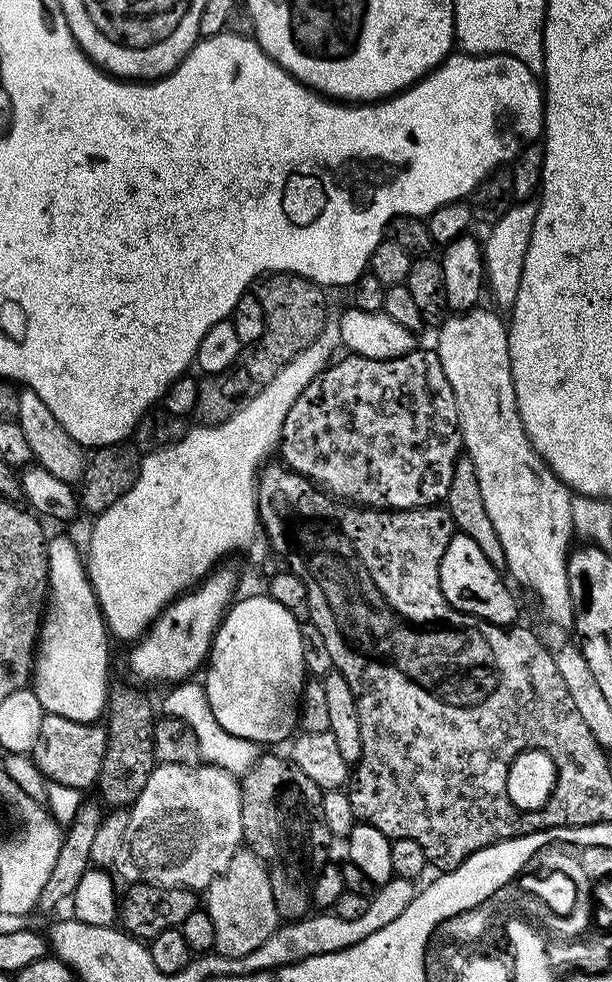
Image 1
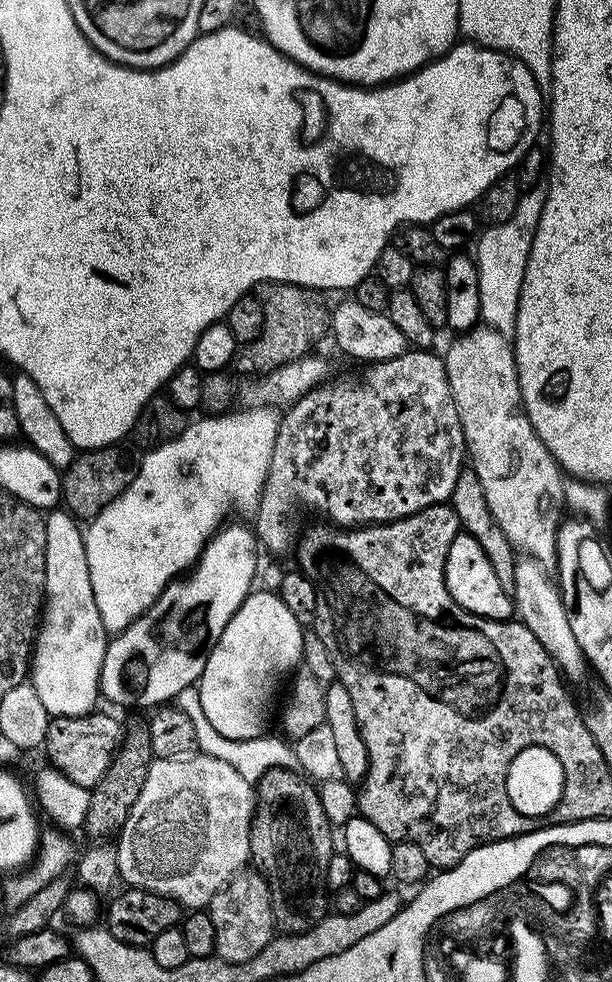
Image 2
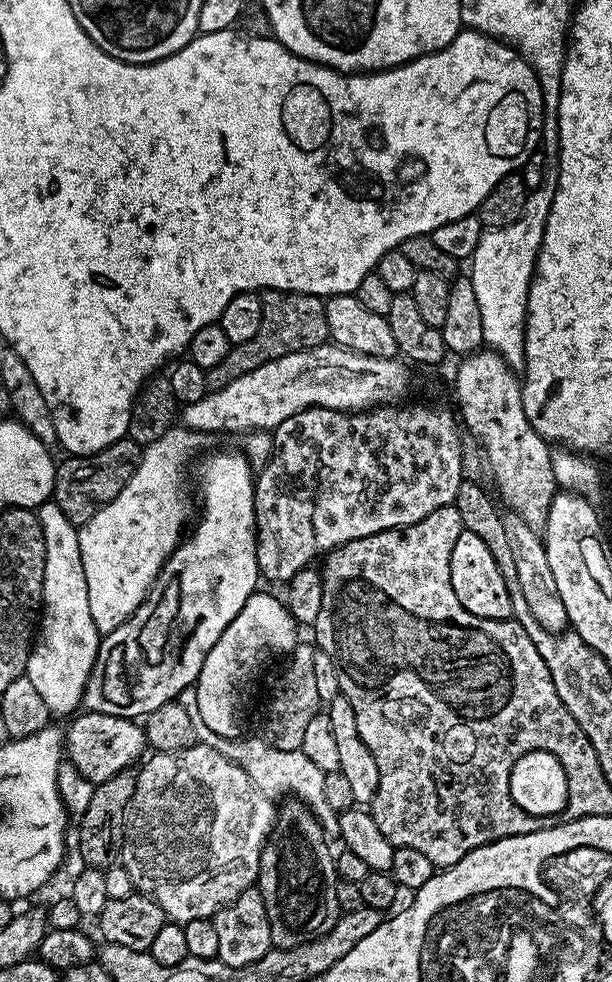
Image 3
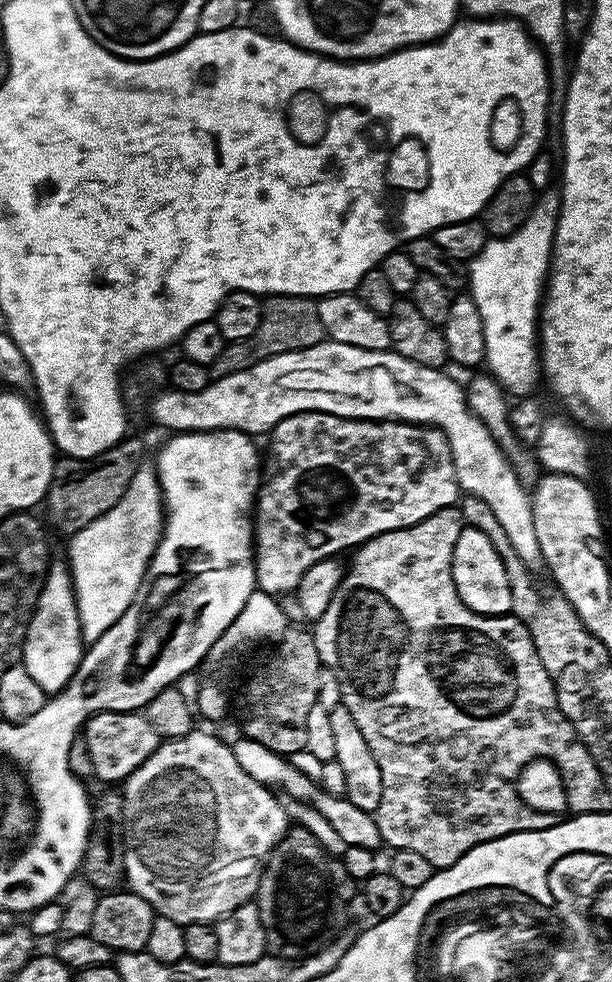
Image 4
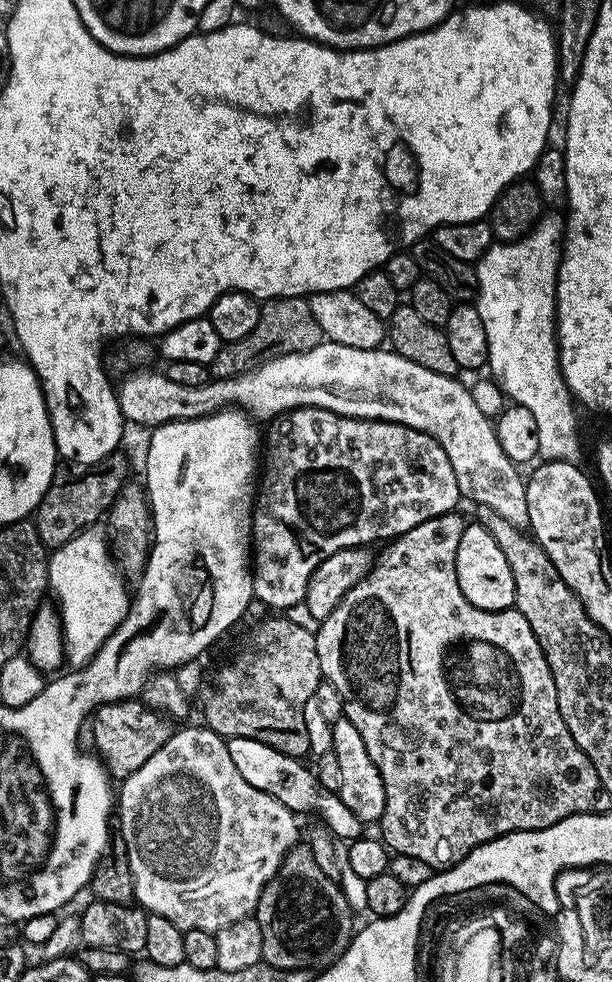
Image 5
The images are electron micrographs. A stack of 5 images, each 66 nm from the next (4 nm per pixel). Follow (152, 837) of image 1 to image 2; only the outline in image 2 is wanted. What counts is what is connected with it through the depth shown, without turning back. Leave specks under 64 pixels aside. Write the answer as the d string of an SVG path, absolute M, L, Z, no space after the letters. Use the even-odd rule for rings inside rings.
M189 754L183 758L166 758L165 760L153 759L150 770L146 774L146 782L142 785L142 794L138 794L138 802L130 810L126 822L120 827L118 839L115 841L116 849L116 871L121 881L125 880L125 885L133 888L141 888L147 892L153 892L159 896L170 898L174 903L180 905L184 910L204 910L209 902L239 873L245 871L252 855L250 838L252 837L252 817L256 815L258 807L258 792L253 781L248 776L238 774L230 762L222 762L213 756L203 754Z

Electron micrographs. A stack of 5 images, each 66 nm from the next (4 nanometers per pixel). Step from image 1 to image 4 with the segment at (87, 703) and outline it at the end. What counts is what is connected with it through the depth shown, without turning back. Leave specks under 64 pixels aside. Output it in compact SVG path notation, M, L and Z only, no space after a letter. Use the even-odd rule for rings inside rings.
M53 563L44 577L36 607L32 609L24 639L22 667L28 671L30 678L34 678L34 682L38 682L38 686L42 686L44 693L55 694L62 692L74 678L85 651L86 641L80 629L72 573L68 571L67 563Z

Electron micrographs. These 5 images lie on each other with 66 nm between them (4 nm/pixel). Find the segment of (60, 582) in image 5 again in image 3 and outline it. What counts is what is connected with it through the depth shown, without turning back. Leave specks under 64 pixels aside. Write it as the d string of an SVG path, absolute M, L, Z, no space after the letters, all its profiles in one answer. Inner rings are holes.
M183 426L171 427L162 438L158 438L156 442L145 447L143 451L141 451L138 466L134 470L130 482L126 482L126 486L122 486L122 494L118 494L118 498L114 498L106 506L102 506L98 510L98 514L94 514L94 518L90 518L84 524L79 525L82 570L86 570L86 594L90 594L90 614L94 617L94 626L101 634L113 632L118 626L122 626L122 622L126 622L128 618L134 614L134 610L138 610L140 603L147 598L148 590L151 588L152 583L155 582L156 575L164 569L164 562L168 559L168 555L173 552L185 535L184 511L187 510L188 504L184 501L184 484L180 481L184 476L184 456L190 455L191 452L198 451L199 448L203 446L204 440L206 440L206 436L203 432L194 432L191 428Z

